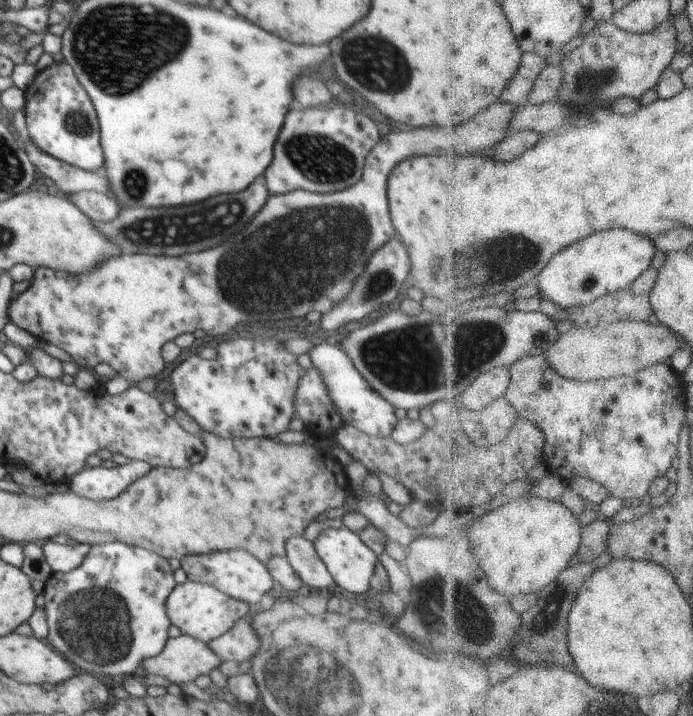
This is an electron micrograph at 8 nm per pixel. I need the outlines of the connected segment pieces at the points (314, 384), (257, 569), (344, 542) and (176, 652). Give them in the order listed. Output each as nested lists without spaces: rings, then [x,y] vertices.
[[[312,367],[296,386],[296,417],[301,418],[306,427],[316,426],[318,416],[328,410],[334,411],[332,398],[328,396],[323,374]]]
[[[244,550],[208,552],[204,556],[186,556],[182,560],[182,566],[184,566],[188,581],[196,580],[202,584],[209,584],[216,590],[220,590],[232,598],[248,602],[248,604],[260,602],[262,596],[266,592],[270,593],[276,584],[273,576],[266,570],[267,565],[262,564],[258,558],[254,558],[252,554],[248,554]]]
[[[347,527],[322,529],[321,534],[313,542],[318,556],[326,564],[328,572],[333,576],[336,591],[348,591],[352,594],[364,594],[370,588],[370,578],[374,574],[377,555],[360,537]]]
[[[178,634],[170,636],[158,656],[142,660],[140,671],[162,676],[170,680],[170,684],[181,686],[194,682],[201,674],[210,674],[220,664],[220,658],[208,648],[208,643]]]

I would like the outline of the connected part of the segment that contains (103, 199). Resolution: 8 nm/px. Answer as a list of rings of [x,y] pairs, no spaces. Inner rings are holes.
[[[84,190],[72,192],[72,194],[68,194],[68,198],[72,204],[76,205],[76,208],[80,208],[80,212],[84,212],[93,221],[110,222],[120,214],[122,209],[110,192],[100,193],[94,190]]]

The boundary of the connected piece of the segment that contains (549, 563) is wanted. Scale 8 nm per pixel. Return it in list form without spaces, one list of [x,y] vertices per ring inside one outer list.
[[[524,497],[497,509],[482,520],[476,520],[472,526],[472,546],[477,556],[482,560],[490,582],[497,592],[516,598],[522,594],[542,593],[551,586],[570,567],[572,558],[579,554],[584,541],[585,525],[581,524],[579,517],[560,500],[544,497]]]

